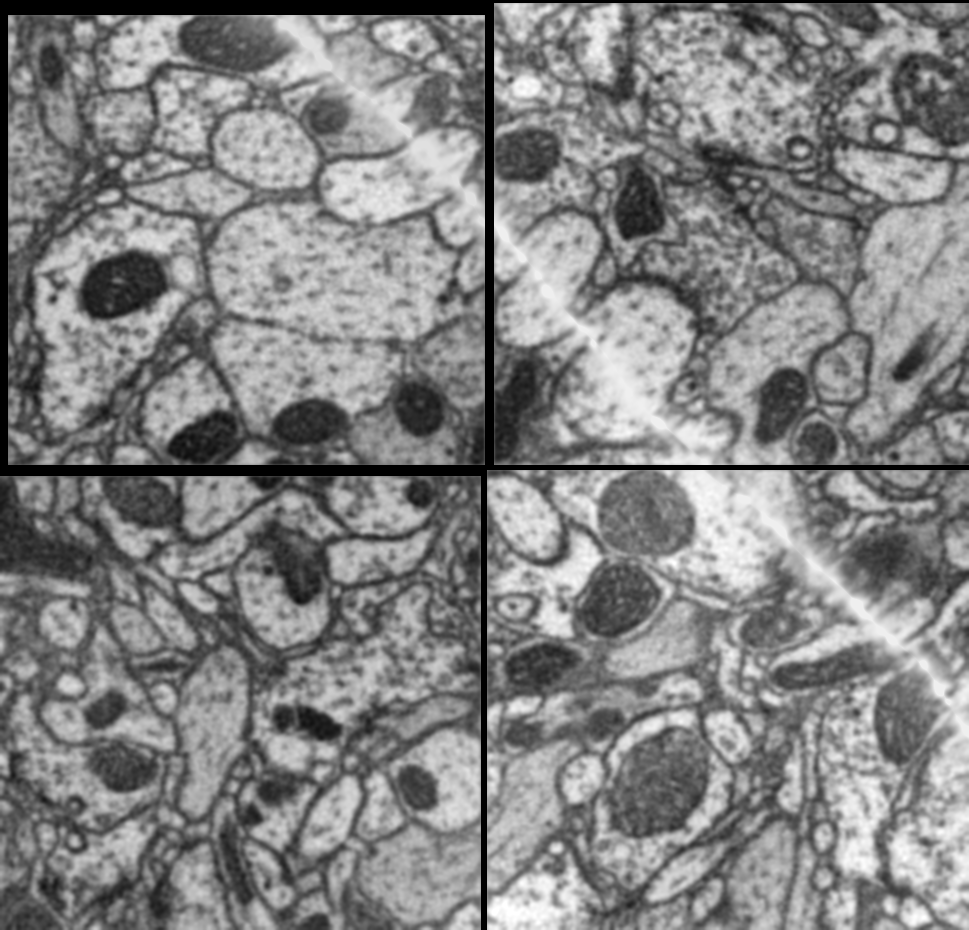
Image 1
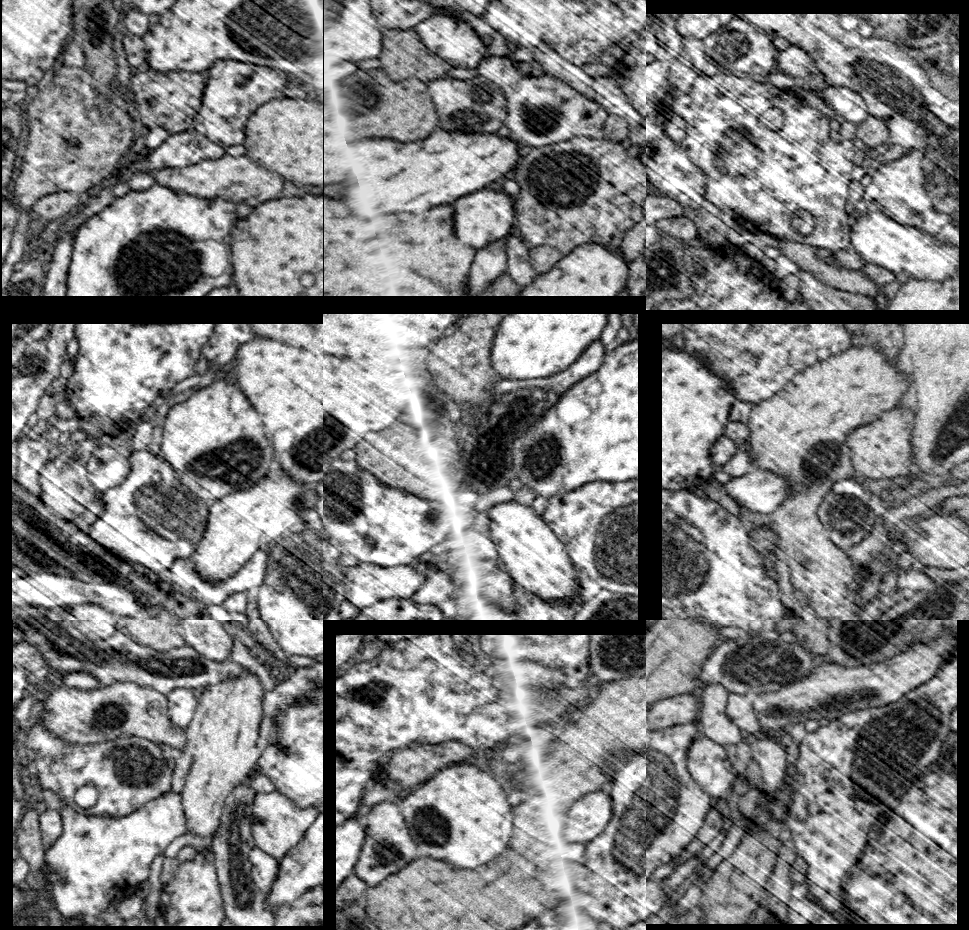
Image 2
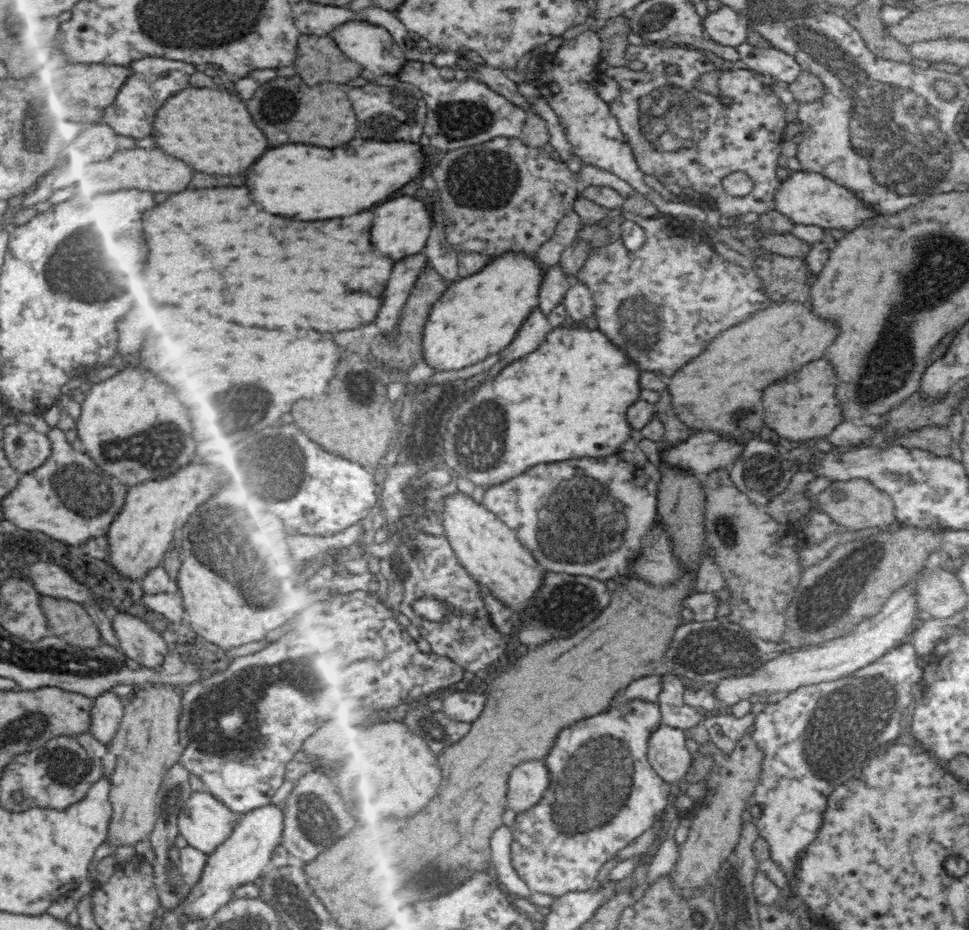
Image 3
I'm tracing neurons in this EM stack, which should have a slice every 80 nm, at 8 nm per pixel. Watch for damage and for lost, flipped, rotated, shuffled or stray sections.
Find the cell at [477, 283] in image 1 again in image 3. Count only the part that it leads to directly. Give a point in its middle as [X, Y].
[405, 275]

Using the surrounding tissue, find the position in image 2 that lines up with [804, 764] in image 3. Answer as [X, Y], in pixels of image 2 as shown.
[847, 782]

